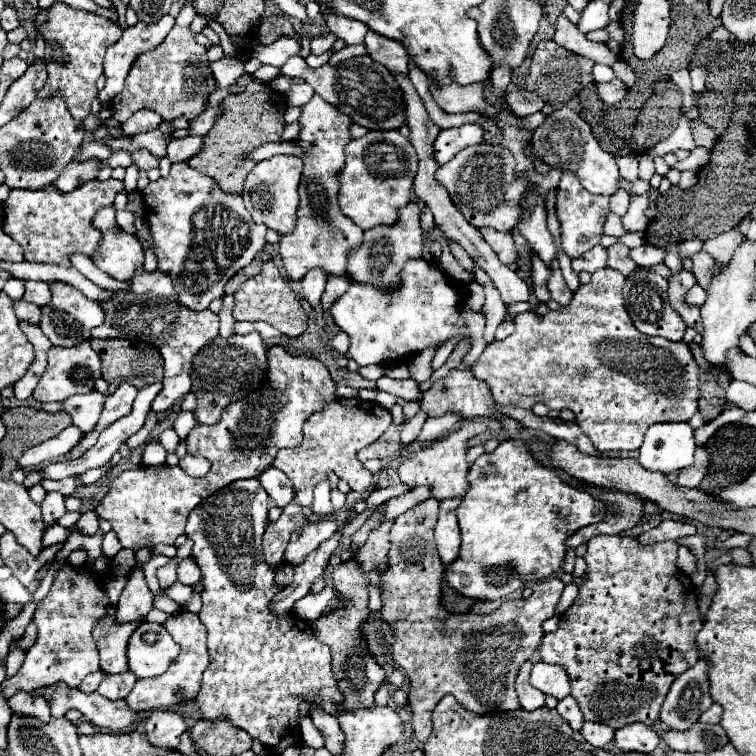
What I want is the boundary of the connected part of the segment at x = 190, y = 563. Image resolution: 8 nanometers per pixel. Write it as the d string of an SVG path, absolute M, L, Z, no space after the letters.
M192 556L186 558L186 560L180 564L178 580L180 580L182 584L190 584L190 586L194 586L194 584L198 584L198 582L202 580L202 570L200 570L200 566L196 564L196 560L194 560Z

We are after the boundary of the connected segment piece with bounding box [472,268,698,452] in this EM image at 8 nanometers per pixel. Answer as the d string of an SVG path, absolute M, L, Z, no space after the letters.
M602 268L602 270L596 270L592 274L592 280L588 284L582 284L572 302L558 310L558 312L548 312L546 316L538 316L536 312L522 312L514 318L514 324L516 324L516 330L512 336L508 336L506 340L500 340L500 342L492 342L484 352L482 356L478 358L476 366L472 366L472 372L476 378L482 378L484 382L488 382L490 386L490 392L492 392L492 398L498 406L522 406L526 410L530 410L534 404L542 402L546 404L550 410L572 410L576 420L578 420L578 426L580 430L592 440L594 448L598 452L610 452L610 450L636 450L640 444L642 444L642 438L648 430L648 426L656 424L656 422L686 422L692 418L692 414L698 412L698 366L692 358L692 352L688 348L686 342L668 342L660 336L646 336L646 334L640 334L640 330L636 330L636 326L632 324L632 318L628 316L626 308L624 308L624 300L622 300L622 286L624 286L624 276L612 268Z

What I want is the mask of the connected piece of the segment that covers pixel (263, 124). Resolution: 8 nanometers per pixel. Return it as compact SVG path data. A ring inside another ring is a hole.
M244 74L236 80L234 86L244 88L238 94L228 94L222 104L222 112L216 116L212 130L204 136L202 150L188 160L192 168L200 174L210 176L218 182L218 186L228 194L242 194L244 180L248 172L256 166L248 152L256 150L266 142L282 142L284 110L286 110L286 96L272 90L268 84L256 80L252 74Z

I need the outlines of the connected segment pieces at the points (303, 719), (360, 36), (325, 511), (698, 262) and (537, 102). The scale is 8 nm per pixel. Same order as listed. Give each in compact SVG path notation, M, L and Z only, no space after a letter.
M302 702L300 704L300 734L302 734L302 744L312 746L312 748L322 748L324 746L324 738L322 734L314 728L308 712L308 704Z
M336 14L326 16L326 24L328 30L336 34L340 40L344 40L346 44L364 44L364 36L368 34L368 26L364 26L362 22L336 16Z
M328 480L320 482L316 488L314 488L314 502L312 502L312 512L320 518L326 518L334 512L332 508L332 502L330 498L331 486L328 484Z
M698 252L698 254L692 258L692 262L692 272L696 276L698 284L707 290L713 278L712 268L714 268L714 260L712 260L712 256L706 254L706 252Z
M510 90L504 100L510 112L514 112L516 116L530 116L544 106L544 100L528 90Z

